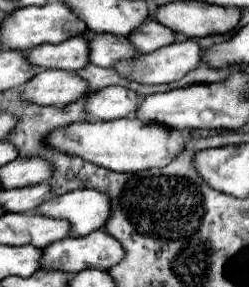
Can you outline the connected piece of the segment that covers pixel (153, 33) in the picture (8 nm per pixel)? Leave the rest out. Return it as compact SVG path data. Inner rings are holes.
M147 20L143 26L139 26L139 30L135 30L135 34L131 34L131 42L135 42L135 50L139 50L139 54L147 54L147 52L155 52L167 44L175 42L175 32L169 30L167 26L155 22L155 20Z

